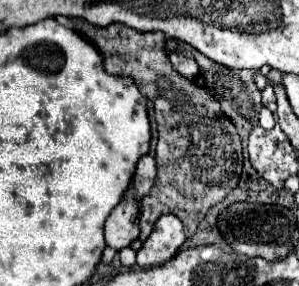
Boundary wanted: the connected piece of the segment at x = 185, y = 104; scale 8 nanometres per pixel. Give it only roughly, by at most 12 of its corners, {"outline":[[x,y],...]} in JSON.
{"outline":[[57,17],[155,107],[163,213],[193,237],[239,183],[243,147],[217,99],[179,75],[163,33]]}

